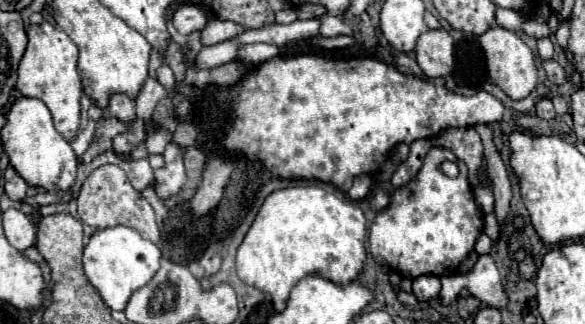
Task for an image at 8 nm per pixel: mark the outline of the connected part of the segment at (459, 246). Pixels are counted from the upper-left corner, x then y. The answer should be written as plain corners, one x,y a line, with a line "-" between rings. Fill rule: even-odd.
432,147
416,177
418,177
418,191
412,191
408,185
398,187
392,193
390,205
376,215
376,219
370,227
370,237
368,237
370,239
370,253
378,263
392,267
394,273
398,273
406,279
416,279
422,275
436,275
436,277
454,275
460,261
474,249
476,239
484,231
484,215
474,201
472,187
468,183
468,169
462,161
456,159
456,155
452,151
448,151
444,147
-
444,161
454,161
460,169
460,175
454,179
444,175
444,171
440,169
440,165

